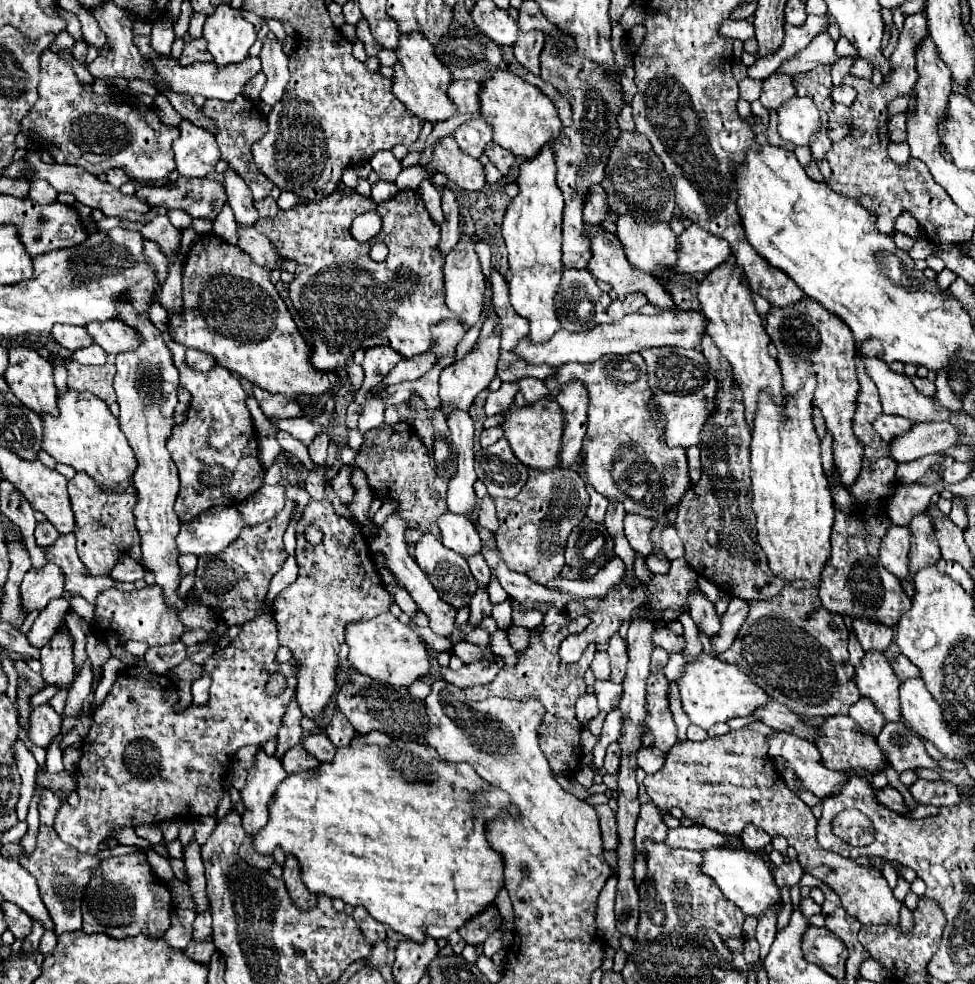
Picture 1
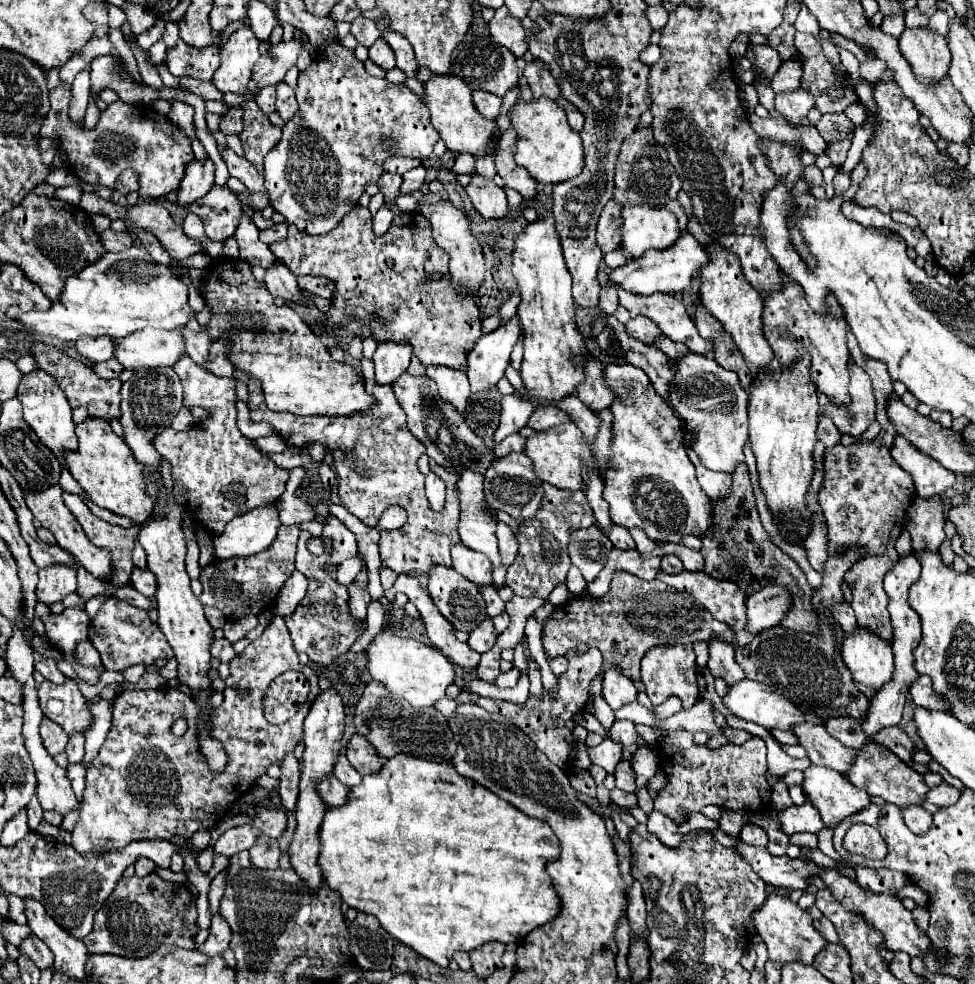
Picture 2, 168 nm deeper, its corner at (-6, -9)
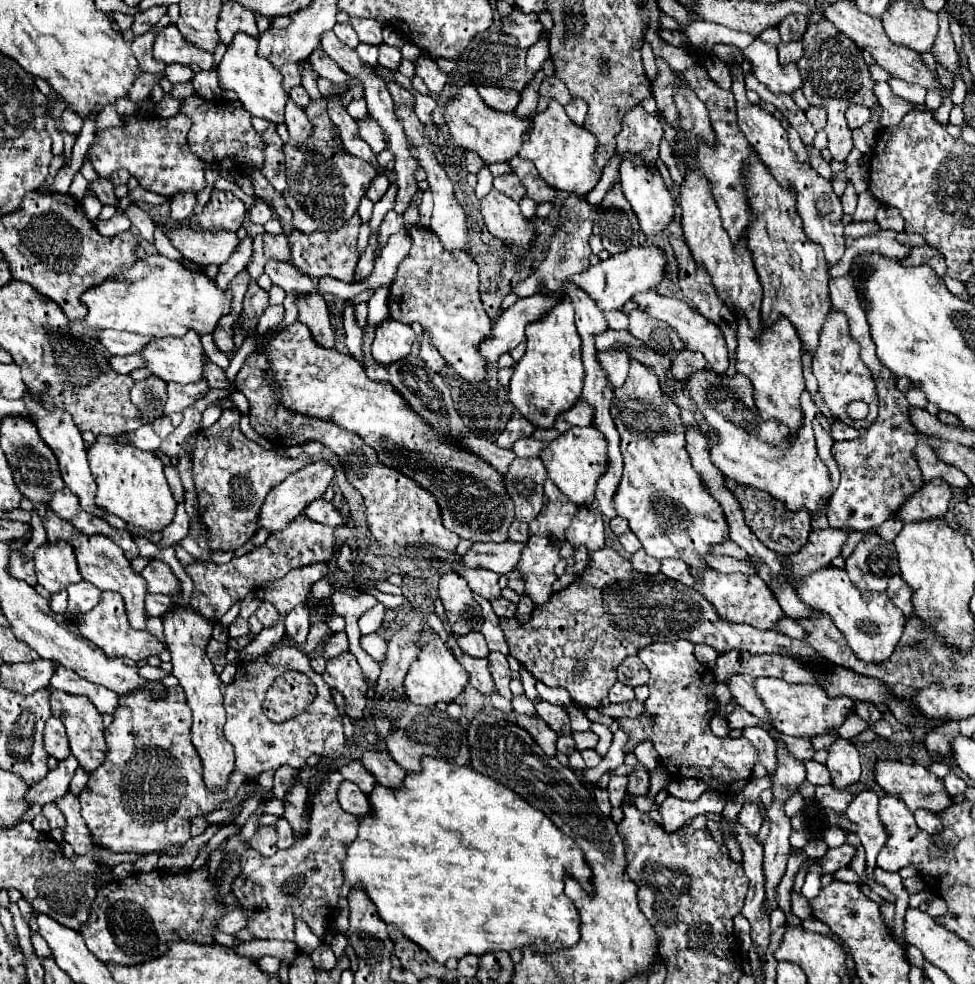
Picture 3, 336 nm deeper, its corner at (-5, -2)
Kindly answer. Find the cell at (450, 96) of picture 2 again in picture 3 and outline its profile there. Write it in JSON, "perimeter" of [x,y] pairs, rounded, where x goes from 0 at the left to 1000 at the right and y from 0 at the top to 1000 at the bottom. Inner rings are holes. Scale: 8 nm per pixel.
{"perimeter":[[[476,86],[468,99],[457,105],[455,121],[462,131],[462,139],[468,147],[478,153],[490,155],[498,166],[519,166],[531,158],[535,149],[535,139],[544,131],[546,119],[533,119],[529,115],[511,115],[505,109],[498,109],[488,88]]]}

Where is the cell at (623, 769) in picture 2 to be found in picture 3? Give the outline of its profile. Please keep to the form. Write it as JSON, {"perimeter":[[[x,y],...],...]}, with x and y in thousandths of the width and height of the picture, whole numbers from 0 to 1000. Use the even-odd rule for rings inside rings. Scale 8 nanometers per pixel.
{"perimeter":[[[652,782],[650,786],[644,788],[644,806],[646,808],[665,808],[665,804],[667,804],[667,794],[665,794],[663,782]]]}

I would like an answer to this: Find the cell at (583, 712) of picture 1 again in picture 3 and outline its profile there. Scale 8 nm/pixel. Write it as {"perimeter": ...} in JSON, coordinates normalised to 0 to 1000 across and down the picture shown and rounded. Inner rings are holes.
{"perimeter":[[[588,743],[587,749],[591,753],[591,763],[609,761],[613,755],[613,748],[608,743]]]}

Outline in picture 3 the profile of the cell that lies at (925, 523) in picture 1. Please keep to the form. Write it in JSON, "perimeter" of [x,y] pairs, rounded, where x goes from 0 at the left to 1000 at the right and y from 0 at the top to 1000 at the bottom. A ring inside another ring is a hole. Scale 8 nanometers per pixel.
{"perimeter":[[[956,487],[946,493],[921,519],[925,529],[952,529],[966,525],[972,517],[976,499],[968,487]]]}

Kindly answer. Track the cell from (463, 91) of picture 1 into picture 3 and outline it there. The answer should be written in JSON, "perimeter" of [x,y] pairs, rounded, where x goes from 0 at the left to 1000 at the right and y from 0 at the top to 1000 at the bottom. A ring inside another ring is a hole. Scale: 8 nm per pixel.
{"perimeter":[[[490,88],[492,99],[496,105],[509,113],[527,113],[533,105],[533,95],[525,90],[513,90],[513,88]]]}

